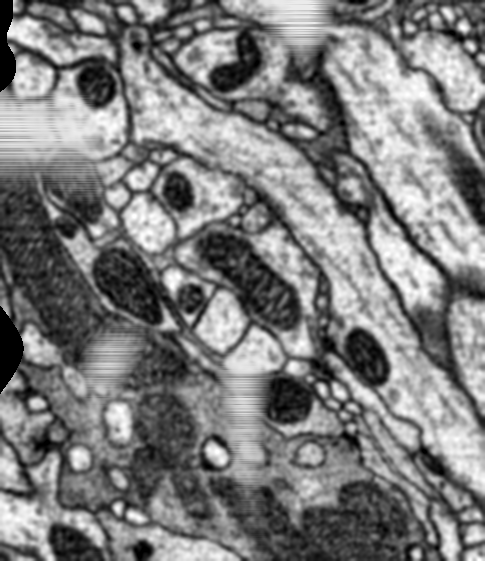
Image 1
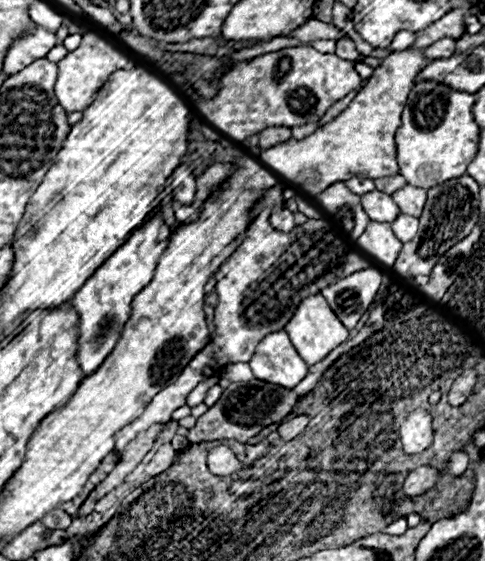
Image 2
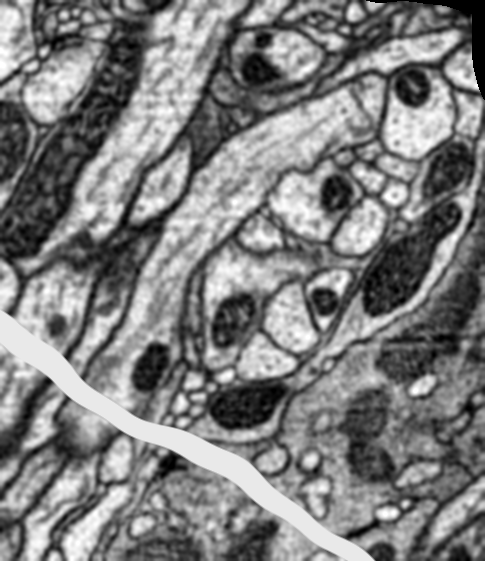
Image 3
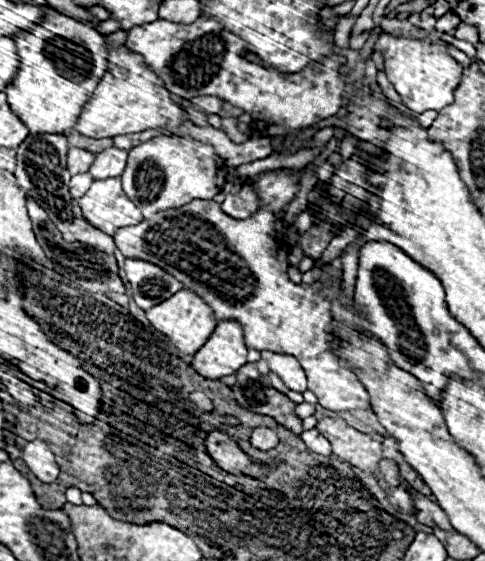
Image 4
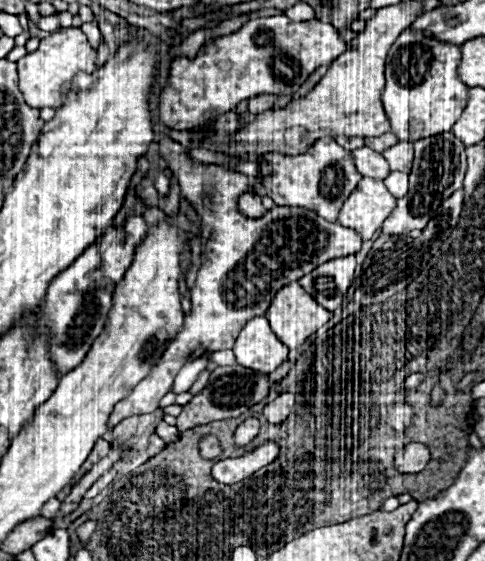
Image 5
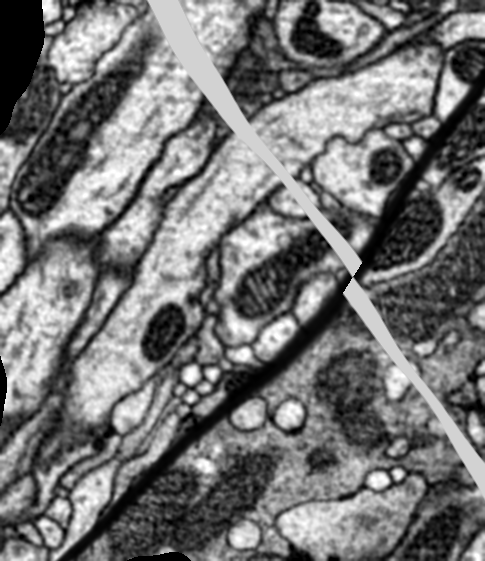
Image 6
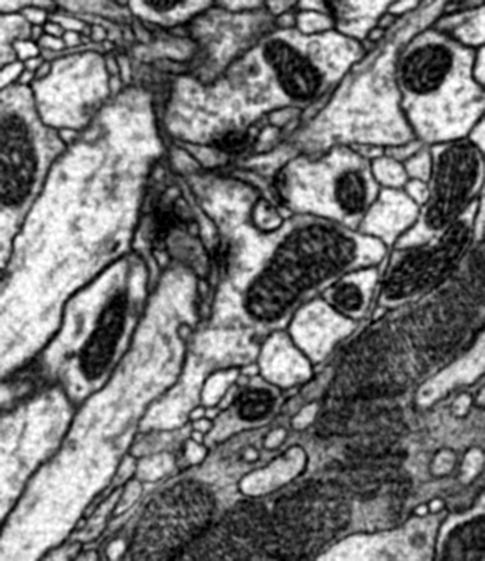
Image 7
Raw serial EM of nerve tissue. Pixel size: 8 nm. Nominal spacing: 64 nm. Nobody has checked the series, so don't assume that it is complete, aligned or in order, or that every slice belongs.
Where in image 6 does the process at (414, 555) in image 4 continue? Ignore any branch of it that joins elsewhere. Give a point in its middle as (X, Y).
(53, 534)

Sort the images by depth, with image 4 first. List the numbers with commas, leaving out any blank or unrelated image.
4, 7, 5, 2, 1, 6, 3

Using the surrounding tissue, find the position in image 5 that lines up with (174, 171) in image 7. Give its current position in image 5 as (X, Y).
(158, 155)

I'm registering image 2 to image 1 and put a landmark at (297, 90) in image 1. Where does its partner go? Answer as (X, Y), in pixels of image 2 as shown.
(225, 115)

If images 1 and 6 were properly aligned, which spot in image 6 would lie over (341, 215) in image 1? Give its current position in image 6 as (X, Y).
(198, 189)

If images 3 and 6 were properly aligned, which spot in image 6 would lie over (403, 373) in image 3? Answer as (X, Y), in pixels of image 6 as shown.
(405, 331)

